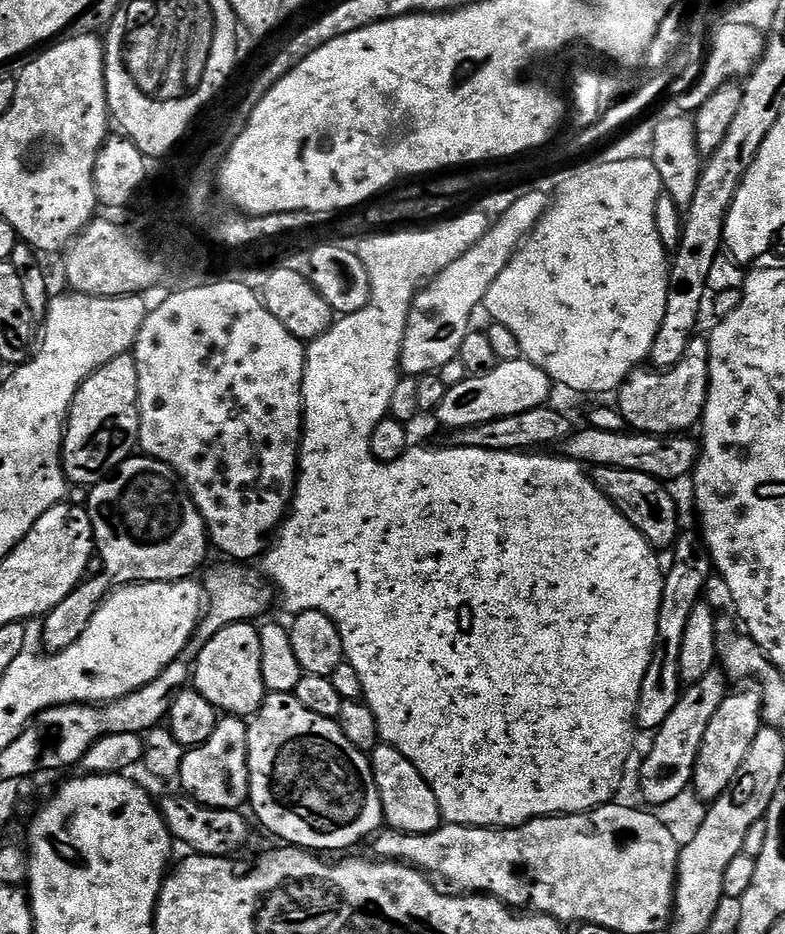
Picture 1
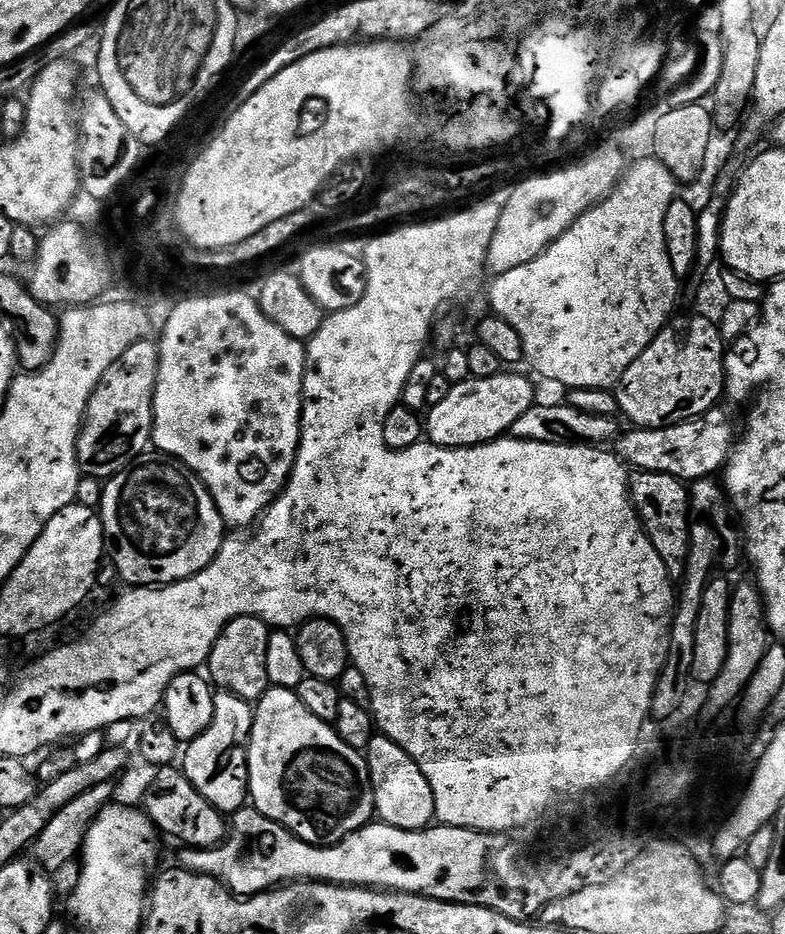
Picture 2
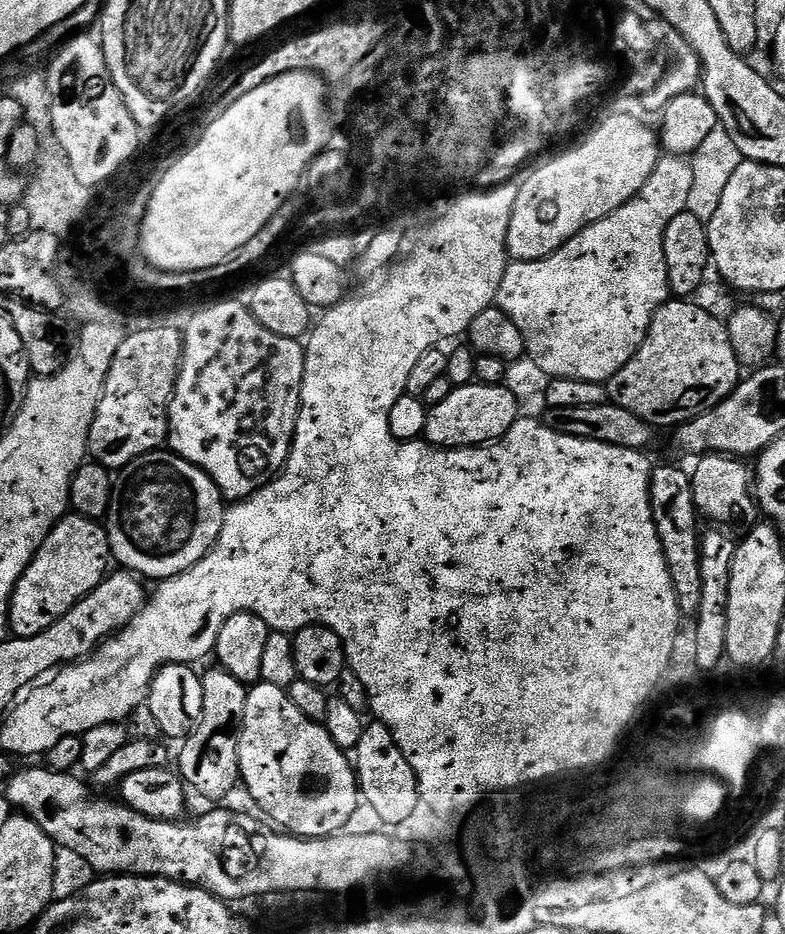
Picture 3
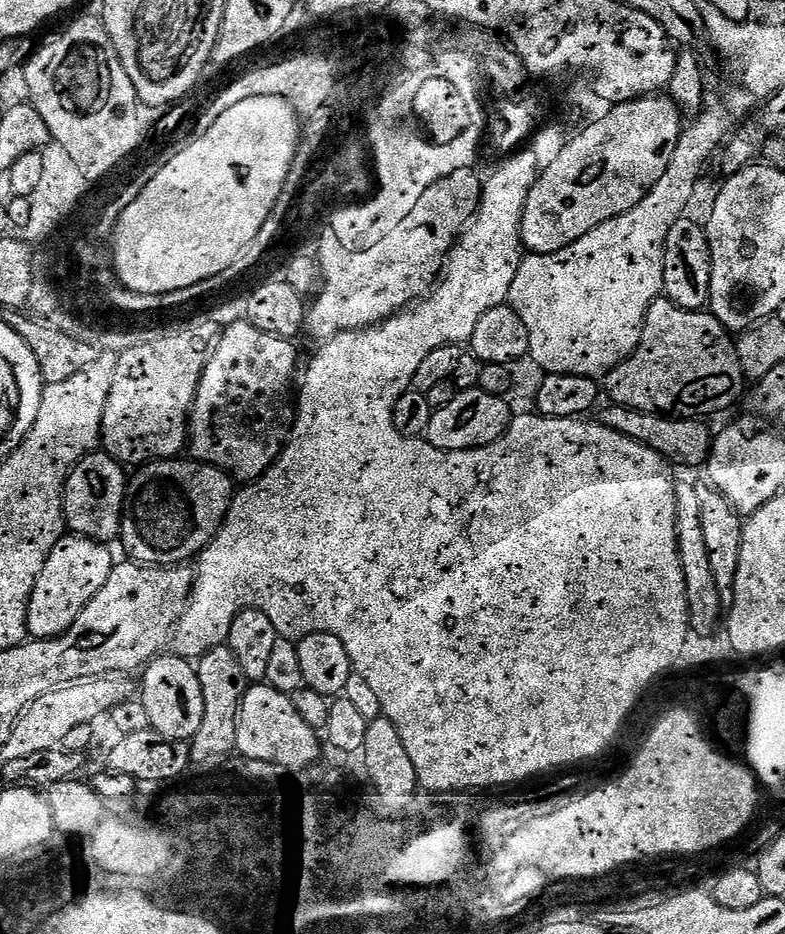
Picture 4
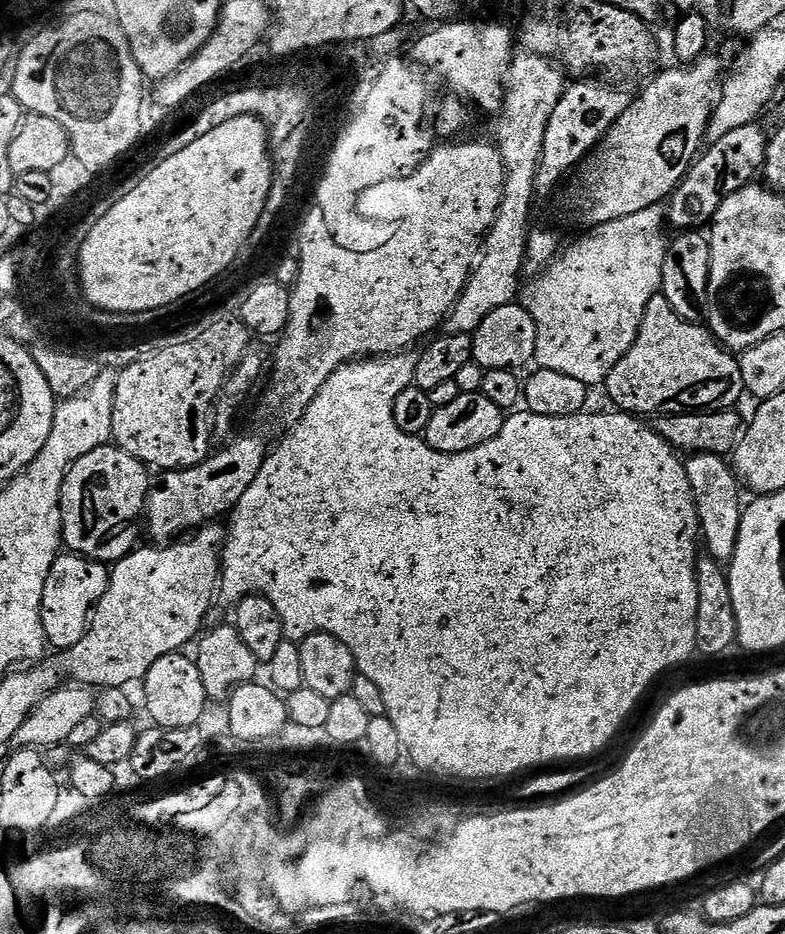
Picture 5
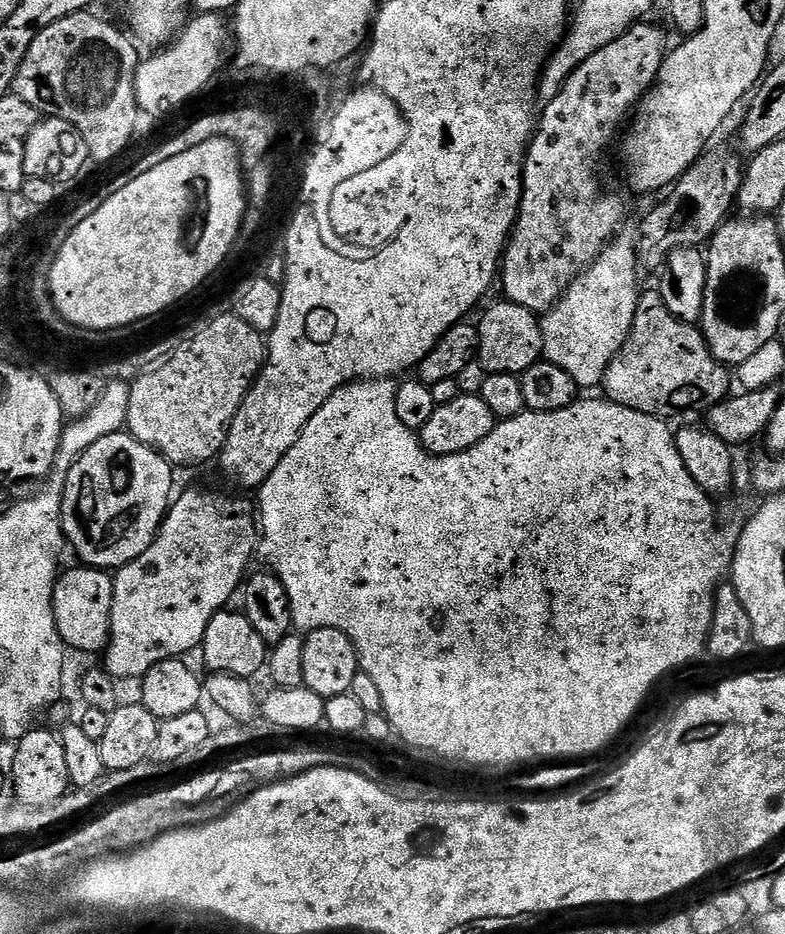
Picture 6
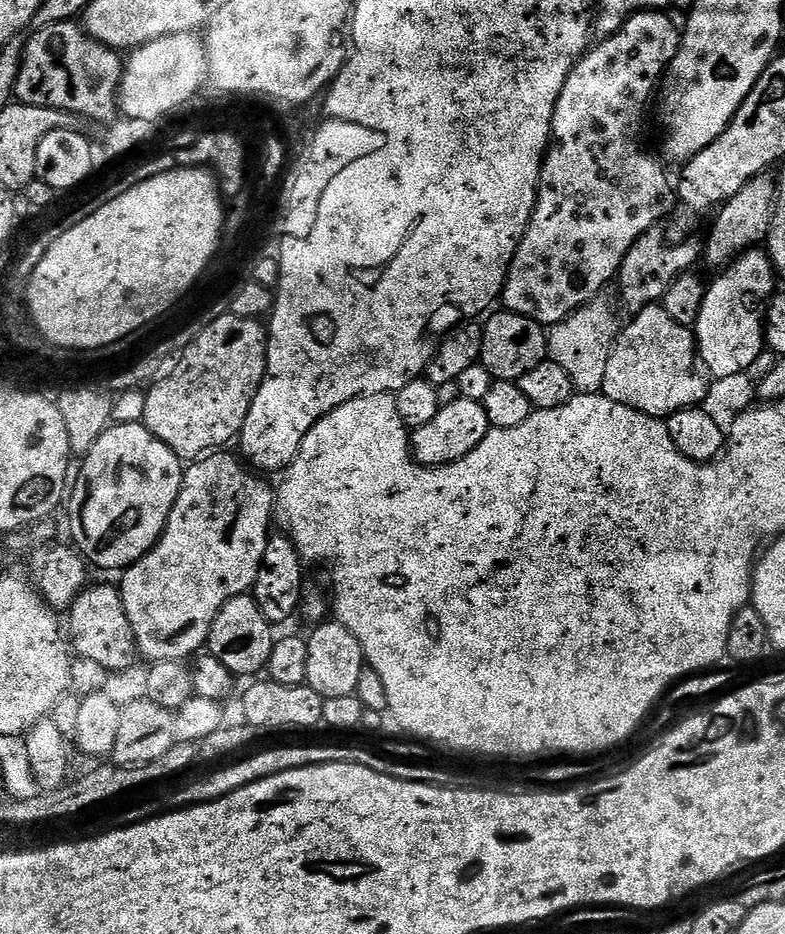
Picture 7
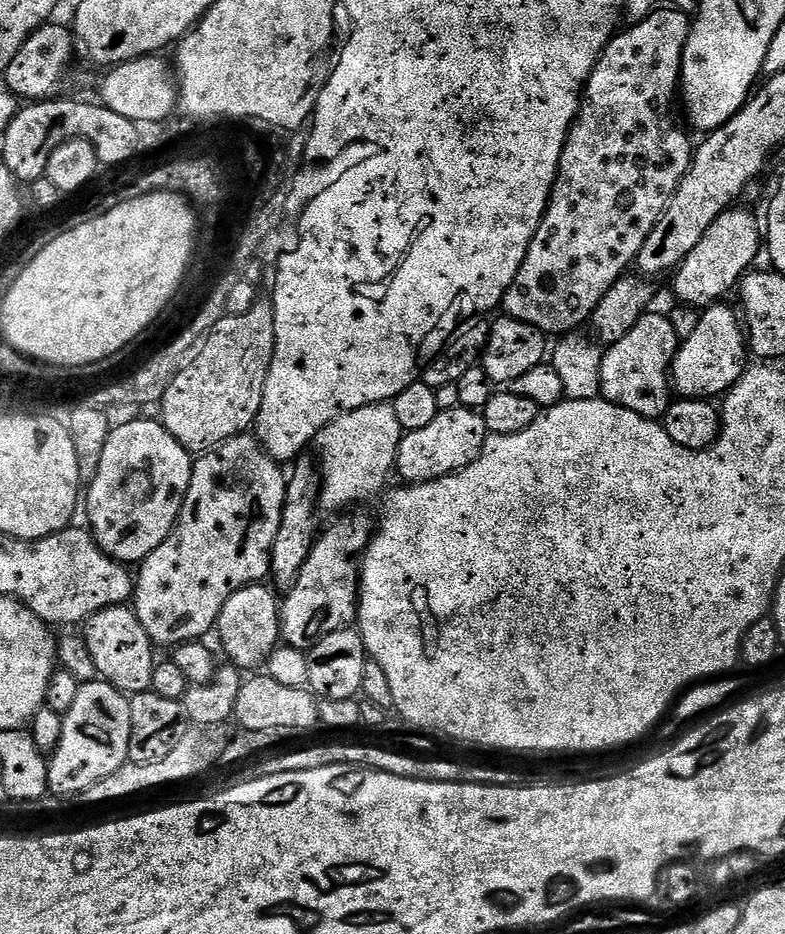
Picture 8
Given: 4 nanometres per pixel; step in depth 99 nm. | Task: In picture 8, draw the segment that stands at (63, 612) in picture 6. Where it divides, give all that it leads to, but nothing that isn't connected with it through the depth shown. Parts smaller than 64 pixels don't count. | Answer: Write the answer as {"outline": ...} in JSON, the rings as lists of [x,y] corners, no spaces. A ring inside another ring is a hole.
{"outline":[[[128,606],[103,608],[98,610],[83,625],[82,635],[90,650],[90,658],[94,658],[96,675],[101,681],[112,684],[125,694],[146,692],[151,689],[152,675],[158,663],[152,639],[146,630],[142,630],[142,622],[138,622],[136,613]]]}

